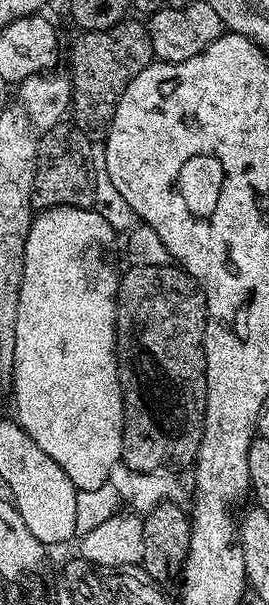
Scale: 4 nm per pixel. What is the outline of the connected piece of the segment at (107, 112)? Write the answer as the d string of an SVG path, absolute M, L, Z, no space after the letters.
M125 18L106 30L84 32L72 48L72 108L74 123L82 131L107 133L114 118L114 107L126 86L142 69L153 63L152 43L147 27L133 18Z

